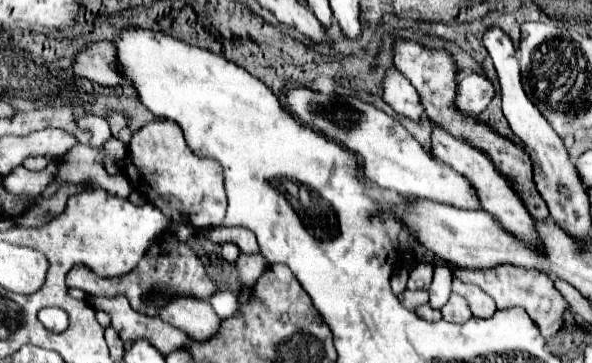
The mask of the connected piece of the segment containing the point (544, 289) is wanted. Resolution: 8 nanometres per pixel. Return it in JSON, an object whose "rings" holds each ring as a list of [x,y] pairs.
{"rings":[[[499,264],[487,270],[455,270],[455,276],[461,282],[473,282],[477,284],[485,294],[489,294],[497,308],[513,308],[519,306],[523,308],[529,318],[539,326],[543,338],[551,338],[563,328],[563,312],[569,308],[567,300],[557,292],[553,286],[553,280],[539,270],[533,268],[521,268],[513,264]]]}

